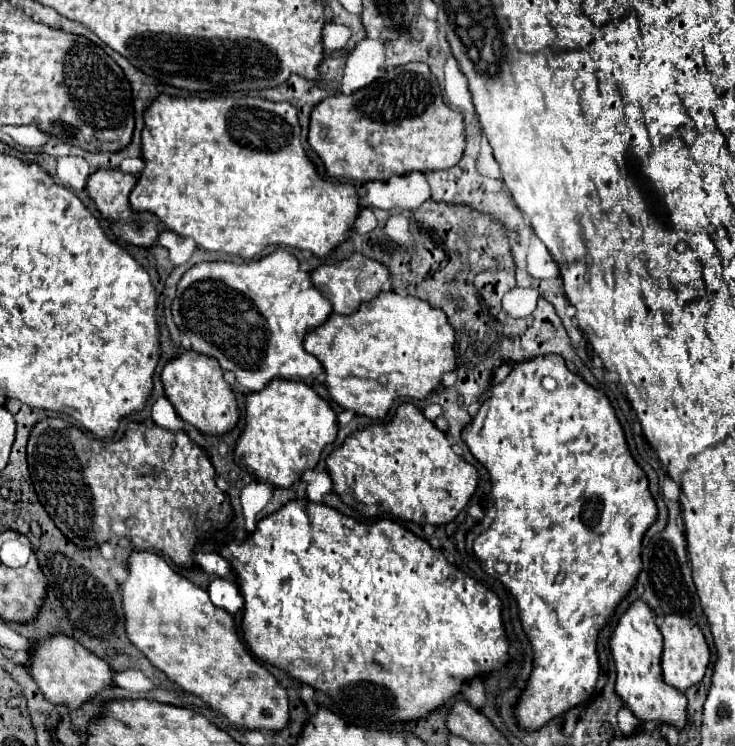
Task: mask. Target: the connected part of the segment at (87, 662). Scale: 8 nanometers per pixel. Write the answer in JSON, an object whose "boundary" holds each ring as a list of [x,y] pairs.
{"boundary":[[[48,637],[38,641],[38,645],[32,649],[30,671],[48,701],[54,705],[66,705],[70,709],[78,709],[86,701],[94,699],[104,687],[114,685],[112,667],[94,653],[88,653],[78,641],[72,641],[70,637]]]}

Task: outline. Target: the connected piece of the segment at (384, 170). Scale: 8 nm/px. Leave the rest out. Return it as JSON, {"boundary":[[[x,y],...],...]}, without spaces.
{"boundary":[[[408,63],[402,67],[388,69],[386,77],[376,79],[372,85],[352,93],[352,95],[334,95],[326,97],[312,111],[308,143],[320,155],[326,165],[326,173],[336,179],[352,181],[376,181],[390,179],[392,175],[406,175],[412,171],[438,171],[454,167],[464,153],[466,135],[464,135],[464,117],[462,113],[452,111],[444,99],[438,79],[432,75],[426,63]]]}

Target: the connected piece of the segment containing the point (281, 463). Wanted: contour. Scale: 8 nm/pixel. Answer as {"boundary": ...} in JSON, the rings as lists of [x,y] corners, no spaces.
{"boundary":[[[274,379],[266,389],[248,395],[246,411],[248,411],[246,429],[242,431],[236,451],[234,451],[236,463],[240,467],[250,469],[260,481],[274,483],[276,487],[290,487],[294,481],[302,477],[304,471],[314,469],[320,461],[324,447],[334,443],[338,435],[338,419],[336,419],[334,409],[312,387],[300,381],[290,383],[284,379]]]}

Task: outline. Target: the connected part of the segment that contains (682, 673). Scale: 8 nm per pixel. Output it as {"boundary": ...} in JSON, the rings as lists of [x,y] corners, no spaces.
{"boundary":[[[666,615],[664,623],[660,627],[664,635],[664,653],[662,653],[662,673],[664,681],[678,691],[686,691],[690,685],[696,685],[702,681],[704,671],[710,663],[710,647],[706,643],[706,637],[702,635],[700,627],[682,615]]]}

